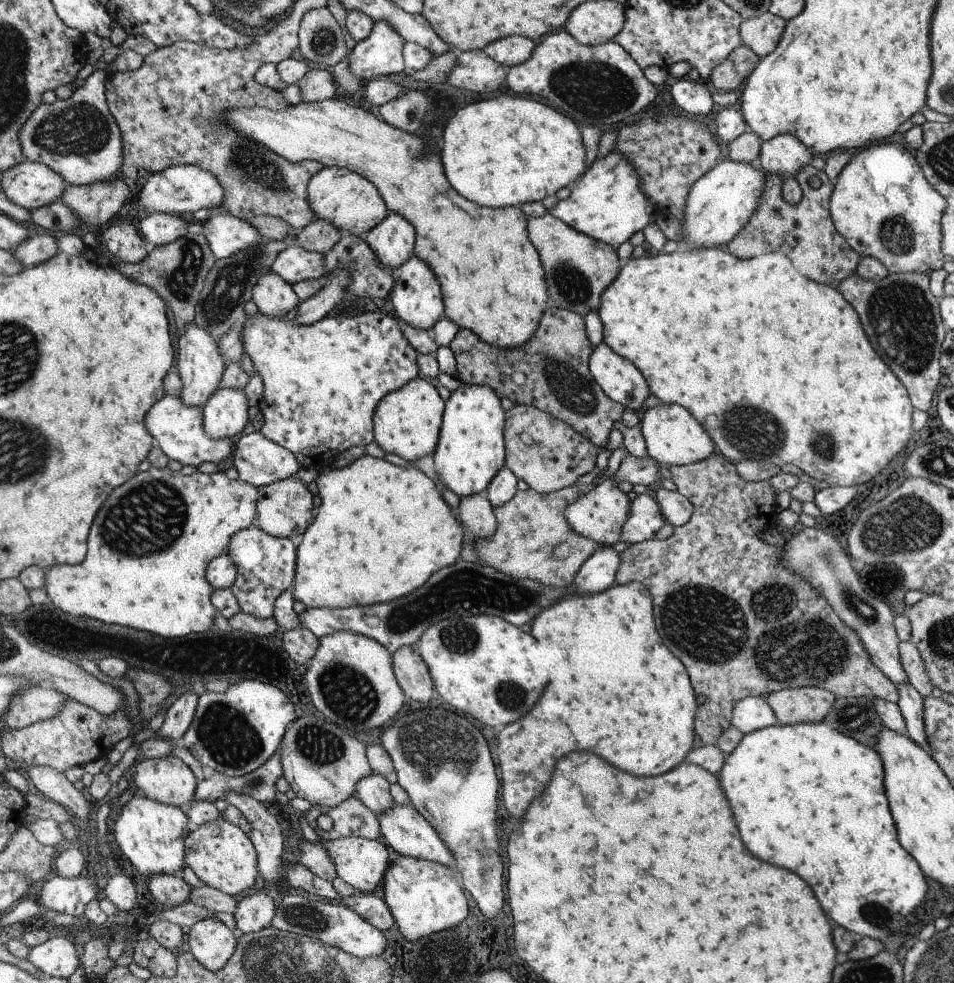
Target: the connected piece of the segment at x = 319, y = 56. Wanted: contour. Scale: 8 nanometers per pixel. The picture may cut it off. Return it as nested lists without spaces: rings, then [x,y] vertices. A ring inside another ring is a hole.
[[[327,7],[310,10],[299,25],[296,55],[304,60],[332,66],[346,56],[342,28]]]

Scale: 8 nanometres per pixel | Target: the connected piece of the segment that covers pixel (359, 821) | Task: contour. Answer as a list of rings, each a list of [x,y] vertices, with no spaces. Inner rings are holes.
[[[356,796],[348,798],[336,808],[314,805],[304,813],[304,818],[324,841],[346,837],[378,841],[381,836],[379,818]],[[321,815],[327,815],[333,820],[332,828],[326,832],[318,829],[317,819]]]

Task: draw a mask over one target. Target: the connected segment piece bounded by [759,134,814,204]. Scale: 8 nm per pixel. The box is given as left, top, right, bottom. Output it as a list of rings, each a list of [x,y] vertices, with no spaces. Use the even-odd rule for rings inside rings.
[[[780,134],[763,142],[760,150],[760,164],[766,173],[780,176],[783,182],[782,198],[788,204],[798,204],[802,198],[803,190],[798,185],[796,174],[800,168],[809,166],[814,154],[792,134]]]

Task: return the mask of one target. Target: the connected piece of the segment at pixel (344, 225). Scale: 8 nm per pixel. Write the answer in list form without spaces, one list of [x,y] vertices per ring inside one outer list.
[[[325,167],[311,179],[307,186],[308,204],[315,214],[314,220],[330,222],[338,232],[364,236],[386,218],[387,207],[379,190],[364,175],[346,168]]]

